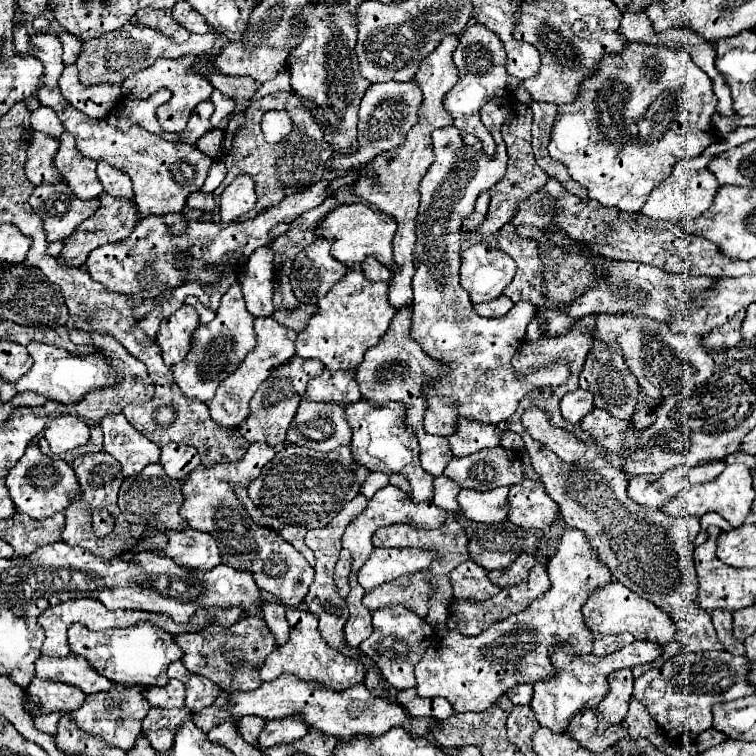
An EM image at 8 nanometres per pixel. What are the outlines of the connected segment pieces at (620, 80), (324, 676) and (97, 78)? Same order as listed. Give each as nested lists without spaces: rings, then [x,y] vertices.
[[[626,42],[620,54],[604,56],[596,72],[580,84],[576,100],[558,106],[548,152],[554,160],[562,162],[572,180],[586,186],[588,196],[602,206],[640,212],[650,192],[670,176],[676,160],[700,156],[714,142],[716,134],[712,132],[710,120],[718,102],[712,92],[712,80],[694,64],[688,46],[668,48]]]
[[[286,610],[286,620],[290,624],[290,638],[284,646],[276,646],[276,650],[266,658],[260,676],[262,680],[274,680],[280,674],[296,674],[302,680],[318,680],[320,684],[334,686],[334,690],[342,690],[360,682],[362,664],[354,658],[340,654],[338,650],[330,648],[328,642],[318,632],[318,618],[306,610]]]
[[[128,22],[118,30],[112,30],[100,38],[86,40],[82,44],[82,54],[78,58],[78,78],[84,86],[96,86],[96,84],[122,84],[132,72],[148,68],[156,58],[178,58],[187,54],[201,55],[214,46],[214,32],[208,32],[204,36],[190,34],[190,38],[184,44],[174,44],[170,38],[160,34],[158,30],[152,30],[148,26],[142,26],[138,22]]]

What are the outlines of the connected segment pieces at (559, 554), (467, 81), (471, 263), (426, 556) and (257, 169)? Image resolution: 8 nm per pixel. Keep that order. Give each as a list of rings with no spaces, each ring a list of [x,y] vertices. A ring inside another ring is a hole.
[[[568,530],[550,558],[548,576],[552,586],[546,594],[536,598],[526,610],[488,626],[480,636],[466,638],[448,628],[438,630],[432,646],[414,668],[416,694],[420,698],[442,696],[452,704],[454,712],[482,712],[516,684],[536,684],[552,678],[550,654],[554,646],[570,644],[574,654],[590,654],[592,632],[584,624],[582,606],[596,588],[612,580],[606,564],[596,558],[580,530]]]
[[[472,24],[466,30],[462,30],[458,38],[460,38],[460,44],[454,50],[452,60],[454,60],[456,68],[458,68],[458,72],[460,72],[460,80],[444,96],[444,106],[452,114],[454,126],[464,130],[464,132],[468,132],[468,134],[474,134],[476,138],[480,138],[480,142],[484,146],[484,154],[494,158],[494,154],[496,154],[494,140],[492,140],[490,132],[480,122],[480,108],[488,100],[492,100],[496,96],[508,96],[518,86],[520,80],[506,72],[506,50],[504,50],[504,44],[486,26]]]
[[[474,244],[464,250],[460,266],[462,288],[474,304],[490,302],[502,294],[516,272],[516,262],[502,250],[488,244]]]
[[[376,548],[368,562],[358,572],[358,582],[364,590],[372,590],[402,574],[412,574],[430,566],[436,558],[432,550],[422,548]]]
[[[278,92],[278,94],[266,96],[266,98],[258,100],[258,102],[254,102],[246,112],[234,116],[230,120],[228,128],[224,130],[224,142],[222,142],[220,160],[226,164],[227,174],[222,184],[213,192],[215,201],[215,208],[212,211],[213,221],[222,228],[227,226],[222,223],[219,214],[220,195],[236,176],[248,174],[254,180],[254,186],[256,186],[258,202],[256,202],[254,209],[246,215],[246,220],[248,220],[248,218],[260,214],[262,210],[268,210],[270,206],[278,204],[284,196],[302,192],[308,186],[312,186],[314,182],[318,182],[322,178],[322,172],[324,172],[326,162],[328,162],[330,156],[332,156],[332,148],[324,140],[322,128],[318,126],[312,112],[300,102],[300,98],[296,94]],[[272,108],[274,110],[286,110],[288,116],[292,118],[292,132],[280,144],[268,144],[262,138],[262,130],[260,130],[262,110],[272,110]]]

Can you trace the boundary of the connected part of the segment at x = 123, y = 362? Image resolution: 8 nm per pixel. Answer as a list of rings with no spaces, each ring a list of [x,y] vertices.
[[[70,328],[70,340],[74,344],[92,344],[92,346],[96,346],[96,350],[100,354],[104,354],[108,358],[108,362],[112,362],[112,366],[116,366],[116,370],[120,370],[120,382],[116,382],[116,386],[108,386],[104,390],[94,390],[94,392],[86,394],[74,406],[74,410],[76,410],[78,416],[96,422],[108,414],[122,413],[126,404],[152,400],[152,396],[154,396],[154,384],[152,384],[152,380],[150,380],[150,376],[146,372],[146,366],[140,360],[136,360],[134,356],[130,356],[126,352],[126,348],[122,344],[118,344],[112,336],[98,334],[98,332],[90,334],[90,332],[82,332],[82,330],[76,330],[76,328]]]

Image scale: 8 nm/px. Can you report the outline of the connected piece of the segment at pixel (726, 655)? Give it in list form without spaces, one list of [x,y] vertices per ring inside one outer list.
[[[682,652],[664,662],[662,668],[648,670],[634,682],[634,698],[642,702],[648,714],[664,728],[666,738],[672,743],[686,744],[696,741],[699,734],[712,728],[712,704],[716,702],[730,702],[740,696],[754,694],[754,688],[748,682],[748,658],[746,656],[732,656],[730,652]]]

